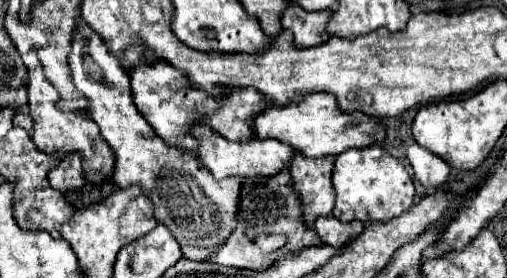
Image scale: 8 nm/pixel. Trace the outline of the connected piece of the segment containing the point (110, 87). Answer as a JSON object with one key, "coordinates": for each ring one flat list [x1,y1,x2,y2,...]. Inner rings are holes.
{"coordinates":[[76,18,68,66,74,86,88,100,90,118,98,124,100,136,114,152,112,178,118,188,140,184,144,188,144,194,154,202,156,220,168,226,168,230,178,240,182,254,190,260,204,260,206,256,210,256,236,226,238,190,242,180,224,178,218,182,208,168,194,160,192,154,186,154,176,146,168,146,166,142,162,142,162,138,158,138,158,134,154,134,152,126,144,120,132,100,128,74,120,66,118,58,110,54,106,42,102,42,102,36,98,36,82,18],[86,56,90,58,90,62,94,62,94,66,100,68,102,82,94,82,86,74]]}

